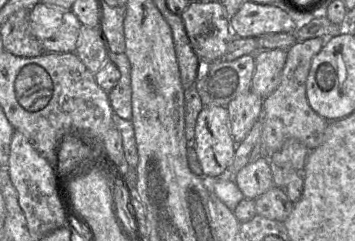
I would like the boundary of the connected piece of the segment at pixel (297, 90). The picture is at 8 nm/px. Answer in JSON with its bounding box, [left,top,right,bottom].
[262,38,329,158]

